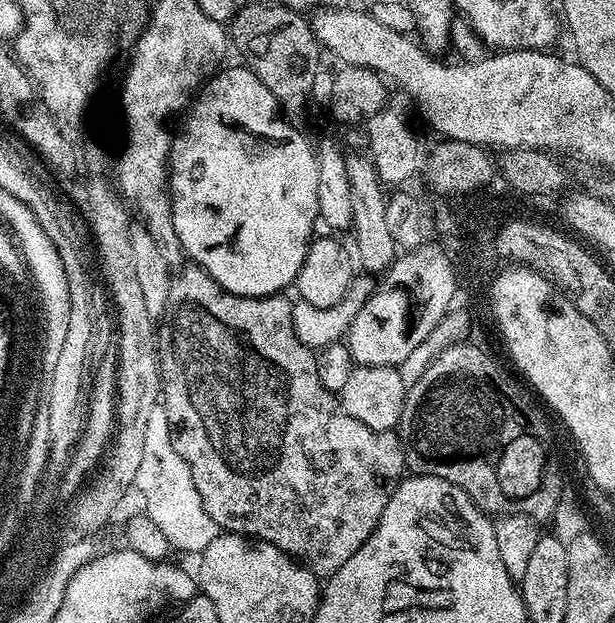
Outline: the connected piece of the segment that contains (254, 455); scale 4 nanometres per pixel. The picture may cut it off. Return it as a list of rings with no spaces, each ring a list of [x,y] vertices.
[[[196,265],[188,266],[183,268],[178,275],[176,272],[169,280],[169,305],[163,316],[163,326],[159,331],[159,346],[157,349],[157,355],[161,358],[161,399],[163,400],[163,407],[165,403],[166,415],[164,415],[164,418],[171,428],[171,438],[175,444],[175,450],[178,455],[183,457],[183,461],[191,469],[191,477],[194,478],[195,487],[199,491],[199,497],[202,498],[203,509],[218,523],[222,532],[243,535],[254,541],[275,545],[279,550],[286,551],[298,563],[304,563],[305,568],[311,574],[316,575],[318,580],[328,581],[332,579],[335,573],[339,573],[343,569],[343,565],[347,565],[351,561],[351,557],[355,557],[359,553],[359,549],[365,545],[367,537],[371,537],[371,533],[380,525],[383,509],[387,509],[387,501],[391,501],[391,493],[395,493],[397,486],[403,481],[402,476],[406,474],[407,468],[405,466],[405,446],[401,444],[400,434],[393,431],[367,429],[367,425],[363,425],[363,421],[355,421],[355,417],[351,417],[345,412],[344,407],[341,406],[340,398],[334,392],[328,391],[323,385],[323,381],[319,379],[317,355],[314,348],[303,345],[303,341],[299,341],[299,337],[295,335],[293,303],[290,300],[285,300],[286,296],[284,294],[264,295],[262,299],[252,299],[246,295],[232,295],[230,291],[219,286],[202,267]]]

